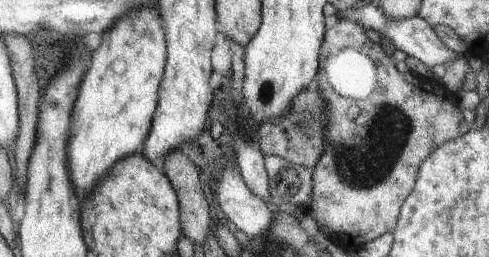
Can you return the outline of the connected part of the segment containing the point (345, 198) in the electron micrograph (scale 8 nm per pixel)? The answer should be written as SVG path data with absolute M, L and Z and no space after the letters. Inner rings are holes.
M339 16L336 23L334 23L334 25L332 25L332 27L328 27L328 29L325 29L325 33L320 45L320 49L319 49L319 55L318 55L318 70L316 71L316 82L318 83L318 93L320 93L320 95L322 95L322 105L326 105L326 129L324 129L324 131L322 131L322 133L324 133L324 135L326 135L326 141L324 141L324 145L322 145L322 153L320 153L320 155L318 155L318 161L316 161L316 163L314 163L314 165L312 165L311 171L311 193L310 193L310 202L305 206L306 209L308 210L308 212L310 213L310 217L312 217L312 219L314 219L316 225L318 226L318 229L320 229L320 231L322 231L321 233L324 233L324 236L326 235L326 237L330 237L331 239L333 239L335 241L337 235L339 233L342 233L344 235L347 235L348 237L351 237L352 239L356 239L356 237L360 236L360 235L366 235L366 233L372 233L372 239L374 240L374 237L378 238L380 236L382 236L383 234L387 234L388 232L393 232L396 221L397 221L397 216L399 215L399 210L400 207L402 206L402 203L406 200L406 197L408 197L408 195L410 194L410 191L412 191L412 187L413 187L413 183L416 182L416 173L418 173L418 169L420 168L420 165L422 164L422 161L424 161L424 159L426 159L426 157L428 157L428 155L434 151L434 149L436 149L436 147L439 147L440 145L442 145L442 143L446 143L446 141L452 140L452 139L457 139L458 137L460 137L460 135L463 135L464 133L467 133L470 129L471 129L471 124L467 123L466 121L464 121L464 118L462 117L462 110L459 109L459 107L456 105L456 102L454 100L454 97L446 94L445 90L443 90L439 84L437 83L433 83L431 82L431 80L429 79L422 79L420 77L414 76L411 72L406 72L406 73L399 73L398 69L396 69L395 67L395 60L390 56L387 55L386 52L381 48L380 44L376 44L373 43L372 41L370 41L370 39L368 39L368 37L365 35L365 31L362 31L362 29L358 29L358 25L356 25L356 23L354 23L354 21L348 21L348 19L346 19L344 16ZM342 49L352 49L352 51L358 51L358 53L360 53L360 55L366 55L366 59L368 59L368 61L370 61L370 63L372 63L372 61L374 61L374 75L376 75L376 77L378 77L378 81L376 81L376 87L374 87L374 89L372 89L372 91L370 91L370 93L368 93L368 95L366 95L366 97L364 97L364 99L350 99L350 97L342 97L342 95L338 95L338 93L336 93L336 91L334 91L334 89L332 89L329 85L329 82L326 79L326 73L324 73L324 65L326 65L326 63L328 63L328 57L330 57L330 55L334 55L334 53L338 53L338 51L342 51Z

